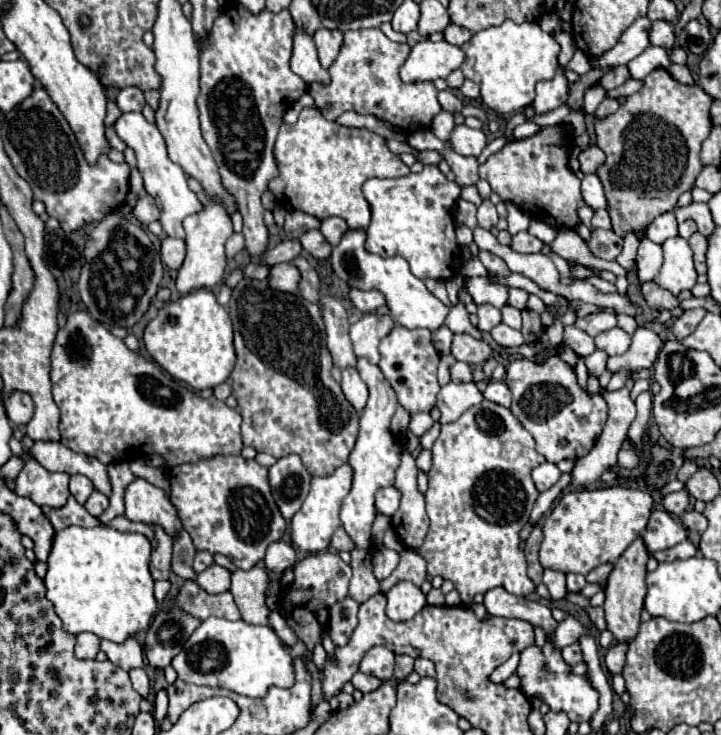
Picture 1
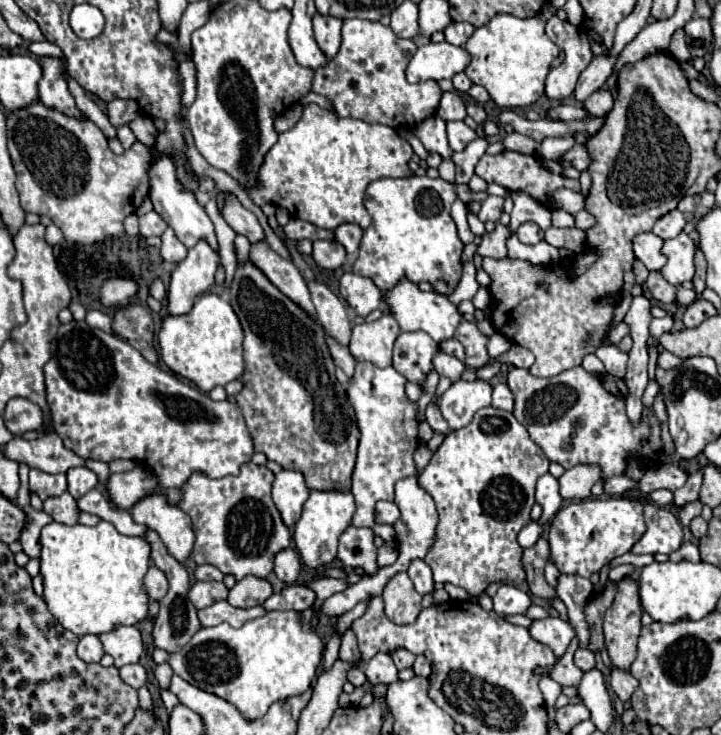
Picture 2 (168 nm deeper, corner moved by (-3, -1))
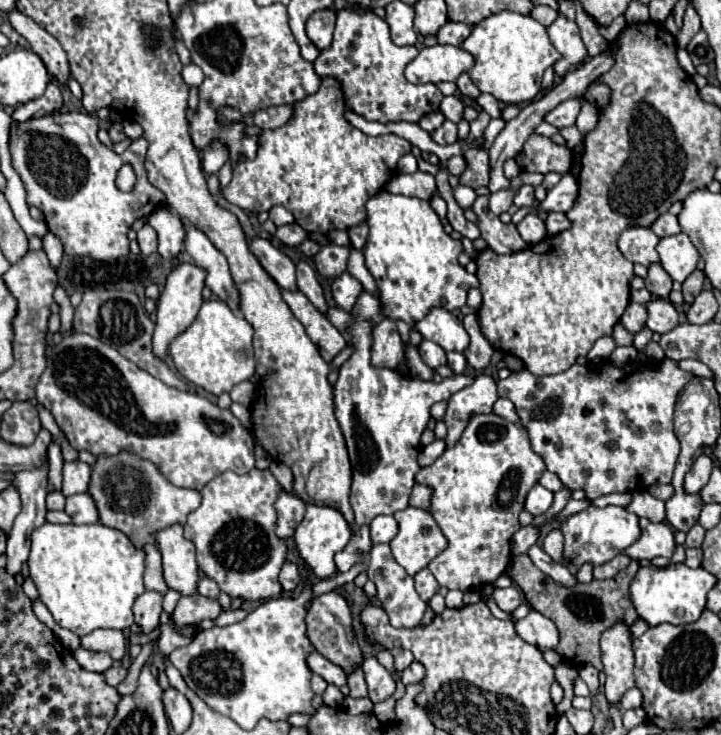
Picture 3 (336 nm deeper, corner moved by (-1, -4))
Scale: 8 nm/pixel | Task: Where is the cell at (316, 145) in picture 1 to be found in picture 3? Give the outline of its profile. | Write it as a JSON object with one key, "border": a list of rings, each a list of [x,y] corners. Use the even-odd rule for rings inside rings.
{"border":[[[323,78],[323,80],[321,80],[321,88],[317,90],[317,94],[311,94],[311,96],[307,96],[307,98],[303,98],[303,100],[299,100],[299,102],[293,104],[293,116],[289,118],[287,124],[283,124],[283,126],[275,128],[275,130],[261,130],[257,156],[255,156],[253,160],[247,160],[245,156],[241,156],[241,158],[237,160],[235,170],[233,170],[233,178],[231,178],[229,186],[221,190],[221,196],[223,196],[227,202],[231,202],[231,204],[235,204],[235,206],[239,206],[239,208],[243,208],[243,210],[247,210],[247,212],[253,212],[253,214],[259,214],[259,212],[263,212],[263,210],[271,210],[271,208],[277,206],[277,204],[279,204],[279,206],[285,206],[285,208],[295,216],[295,222],[297,222],[303,230],[307,230],[307,232],[323,232],[323,234],[325,234],[325,232],[331,232],[331,230],[347,230],[347,228],[351,228],[351,226],[361,224],[361,222],[367,218],[367,214],[365,214],[365,202],[367,202],[373,194],[377,194],[379,190],[383,190],[385,184],[395,176],[397,160],[399,160],[401,156],[405,156],[405,154],[411,152],[411,144],[409,144],[405,138],[399,138],[399,136],[395,136],[395,134],[367,136],[367,134],[363,134],[361,130],[357,130],[355,126],[351,126],[351,124],[345,120],[345,112],[347,112],[347,104],[345,104],[345,98],[343,98],[341,84],[339,84],[335,78]]]}

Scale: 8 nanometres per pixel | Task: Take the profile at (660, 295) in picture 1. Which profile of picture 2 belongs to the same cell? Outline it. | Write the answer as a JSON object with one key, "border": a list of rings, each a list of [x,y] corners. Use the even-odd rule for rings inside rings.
{"border":[[[659,271],[649,273],[647,289],[649,289],[649,293],[651,293],[659,303],[663,303],[663,305],[671,305],[671,303],[675,303],[675,299],[677,299],[677,295],[675,295],[677,289],[675,289],[673,285],[669,285],[669,283],[661,277]]]}

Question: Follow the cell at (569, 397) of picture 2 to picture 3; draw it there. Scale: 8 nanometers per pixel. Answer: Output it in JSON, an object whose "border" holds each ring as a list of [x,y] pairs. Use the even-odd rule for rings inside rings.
{"border":[[[663,358],[659,364],[629,362],[623,366],[579,366],[573,364],[561,374],[535,376],[529,370],[513,372],[509,378],[499,380],[499,396],[515,404],[523,428],[529,432],[533,450],[545,460],[549,472],[557,474],[565,488],[583,490],[587,500],[595,500],[603,494],[631,492],[637,488],[647,490],[653,484],[669,484],[673,468],[679,456],[679,440],[673,432],[673,414],[681,390],[695,378],[685,372],[671,358]]]}

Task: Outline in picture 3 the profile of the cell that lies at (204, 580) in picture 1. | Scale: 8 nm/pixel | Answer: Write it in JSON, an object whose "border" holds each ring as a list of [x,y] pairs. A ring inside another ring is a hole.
{"border":[[[201,594],[183,596],[173,614],[171,620],[175,626],[197,626],[203,620],[215,620],[221,614],[221,606],[217,600],[203,598]]]}

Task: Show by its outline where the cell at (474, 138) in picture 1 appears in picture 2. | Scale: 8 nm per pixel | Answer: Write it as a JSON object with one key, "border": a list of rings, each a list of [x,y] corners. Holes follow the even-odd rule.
{"border":[[[449,121],[447,137],[449,137],[449,147],[453,151],[463,151],[473,139],[477,139],[477,133],[471,127],[467,127],[463,121]]]}

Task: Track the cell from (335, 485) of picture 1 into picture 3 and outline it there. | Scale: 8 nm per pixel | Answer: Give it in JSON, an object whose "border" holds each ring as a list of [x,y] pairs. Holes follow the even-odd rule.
{"border":[[[309,504],[307,506],[305,518],[297,526],[297,532],[295,532],[297,550],[299,550],[301,558],[311,566],[311,570],[313,570],[313,574],[317,578],[329,578],[331,574],[337,572],[333,556],[345,548],[345,544],[349,542],[349,538],[351,538],[351,528],[345,522],[343,514],[339,510],[335,510],[335,508],[317,506],[317,504]]]}

